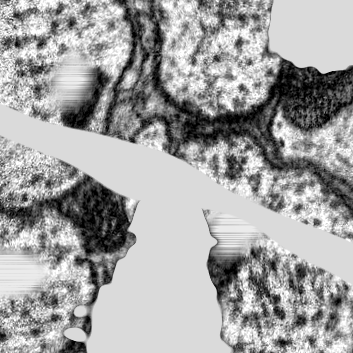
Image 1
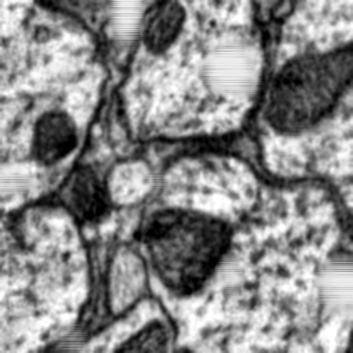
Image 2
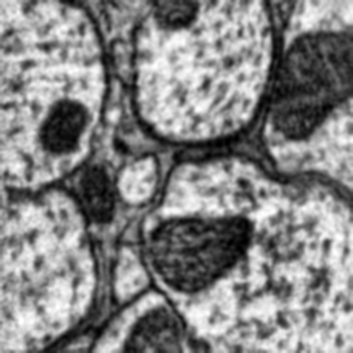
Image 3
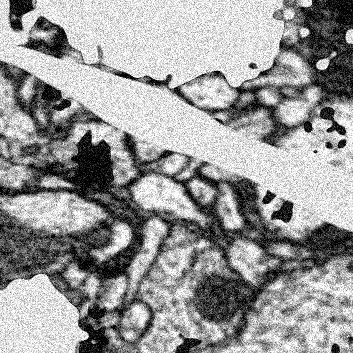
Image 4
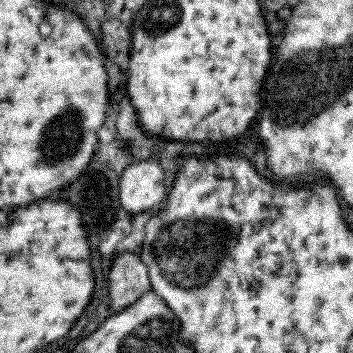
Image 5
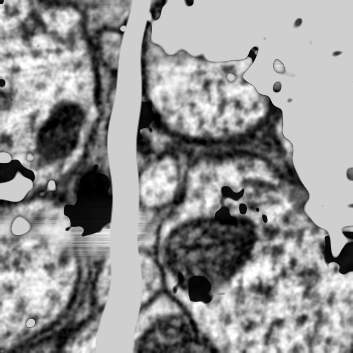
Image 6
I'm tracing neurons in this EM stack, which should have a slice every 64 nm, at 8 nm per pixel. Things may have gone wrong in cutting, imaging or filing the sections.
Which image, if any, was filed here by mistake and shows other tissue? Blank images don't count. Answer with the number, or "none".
4

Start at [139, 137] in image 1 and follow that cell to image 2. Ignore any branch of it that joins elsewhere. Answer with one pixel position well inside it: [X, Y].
[129, 180]

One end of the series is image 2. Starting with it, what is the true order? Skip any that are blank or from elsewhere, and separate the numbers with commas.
2, 5, 6, 3, 1

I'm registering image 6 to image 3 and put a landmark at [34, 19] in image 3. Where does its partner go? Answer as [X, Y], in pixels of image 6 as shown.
[18, 19]

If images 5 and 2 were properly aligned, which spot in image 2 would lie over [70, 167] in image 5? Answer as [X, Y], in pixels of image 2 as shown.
[65, 165]

